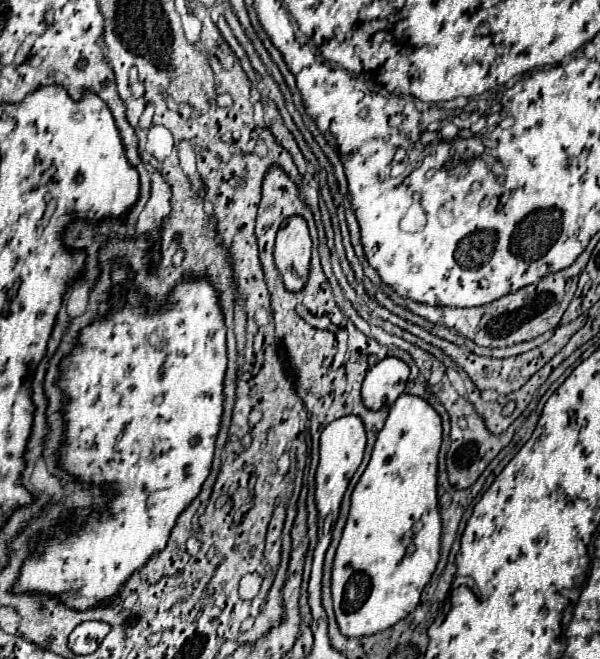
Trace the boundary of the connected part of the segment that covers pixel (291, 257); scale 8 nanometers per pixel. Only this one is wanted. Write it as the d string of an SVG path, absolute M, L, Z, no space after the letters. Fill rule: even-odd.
M303 217L287 219L285 227L279 229L275 241L275 265L287 291L297 293L303 289L309 277L311 263L311 237Z

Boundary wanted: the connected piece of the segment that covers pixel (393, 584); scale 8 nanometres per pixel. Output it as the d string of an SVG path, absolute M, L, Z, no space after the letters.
M401 395L389 409L385 427L377 435L371 461L351 495L351 509L339 541L331 595L339 631L345 637L367 637L393 627L419 603L423 587L429 583L439 561L441 517L437 503L437 455L441 447L441 419L437 411L415 395Z

